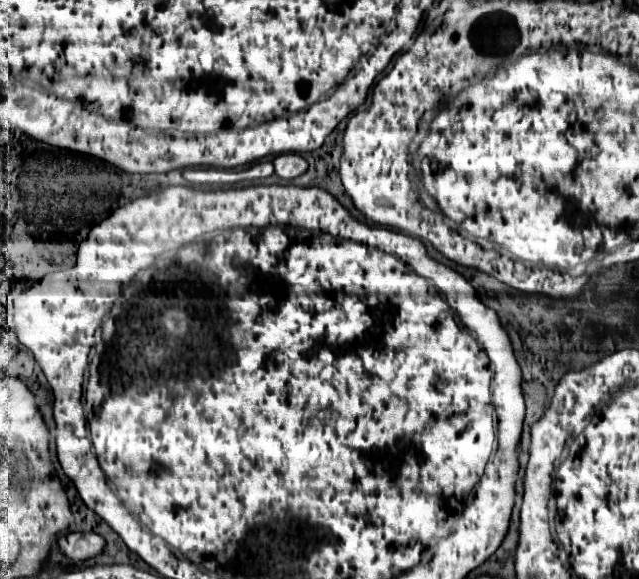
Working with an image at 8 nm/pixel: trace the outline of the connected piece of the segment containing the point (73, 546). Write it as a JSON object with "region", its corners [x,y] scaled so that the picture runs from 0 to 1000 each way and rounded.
{"region":[[[105,921],[92,927],[95,952],[117,969],[152,962],[164,952],[164,931],[149,921]]]}

